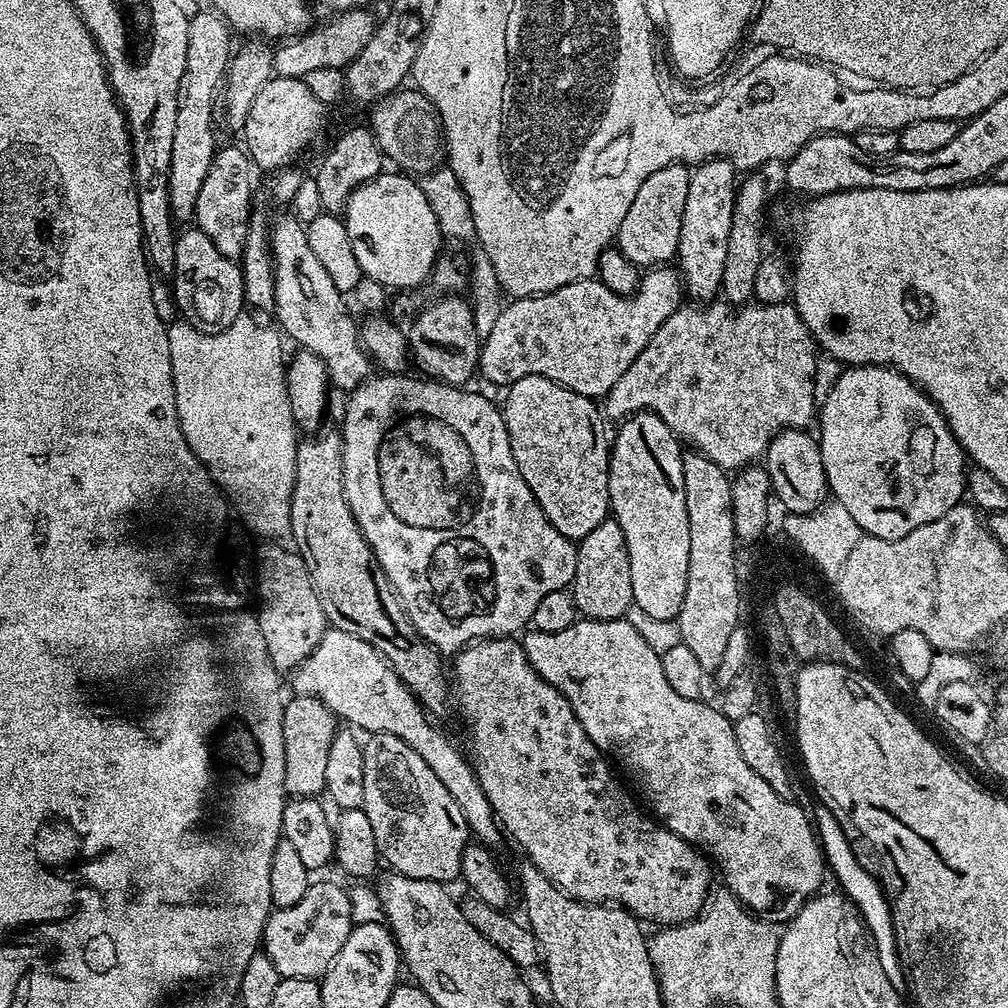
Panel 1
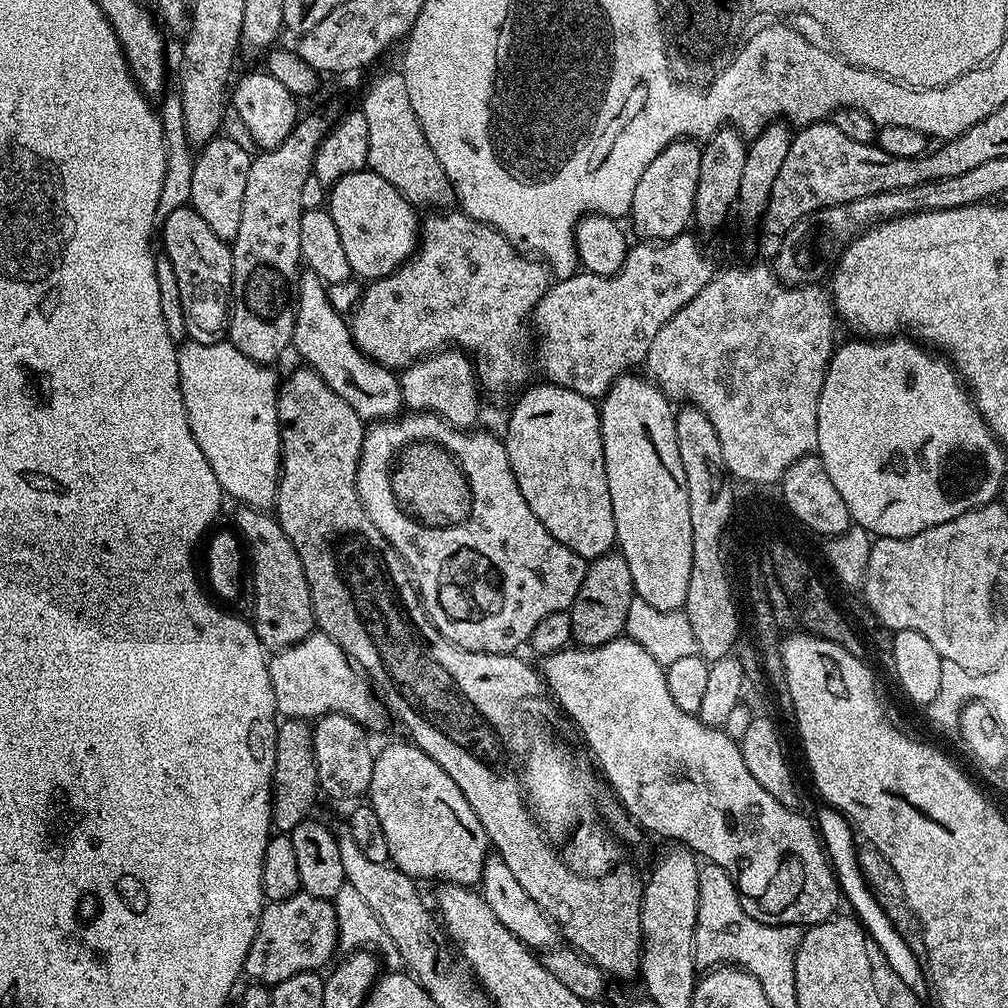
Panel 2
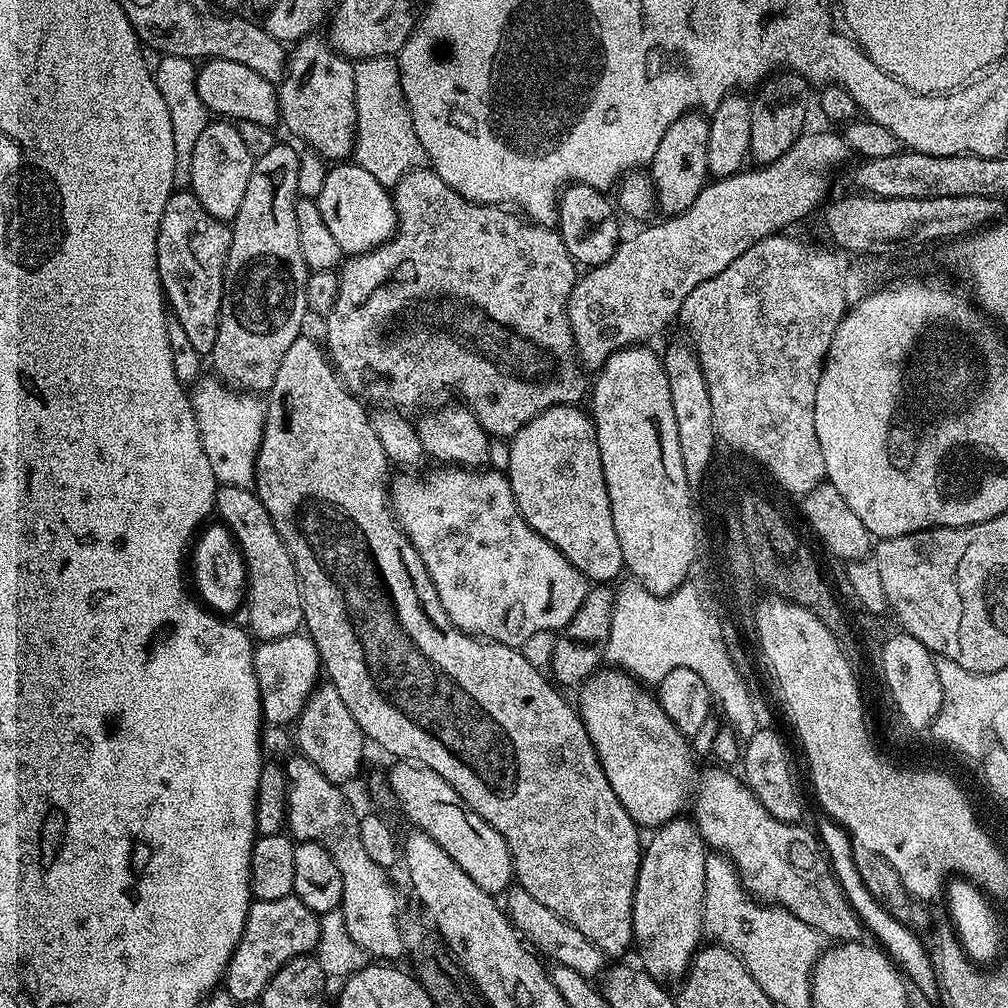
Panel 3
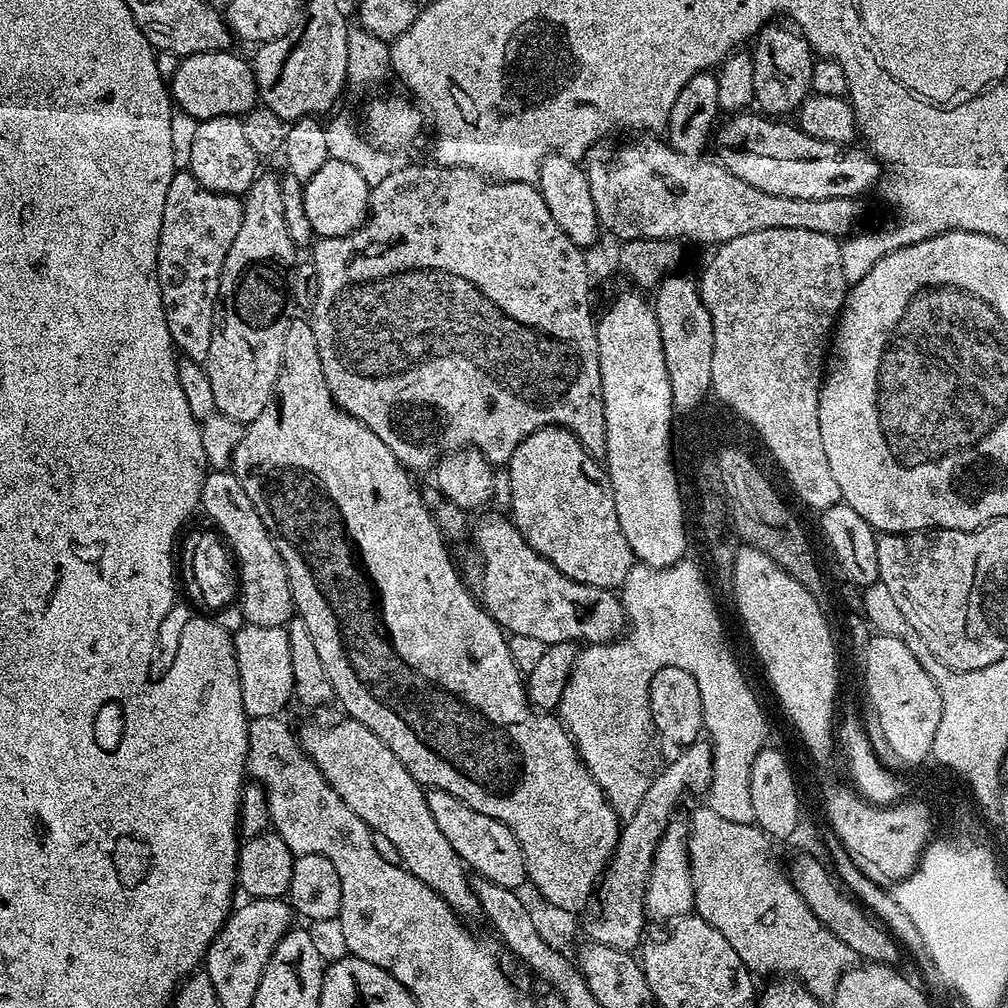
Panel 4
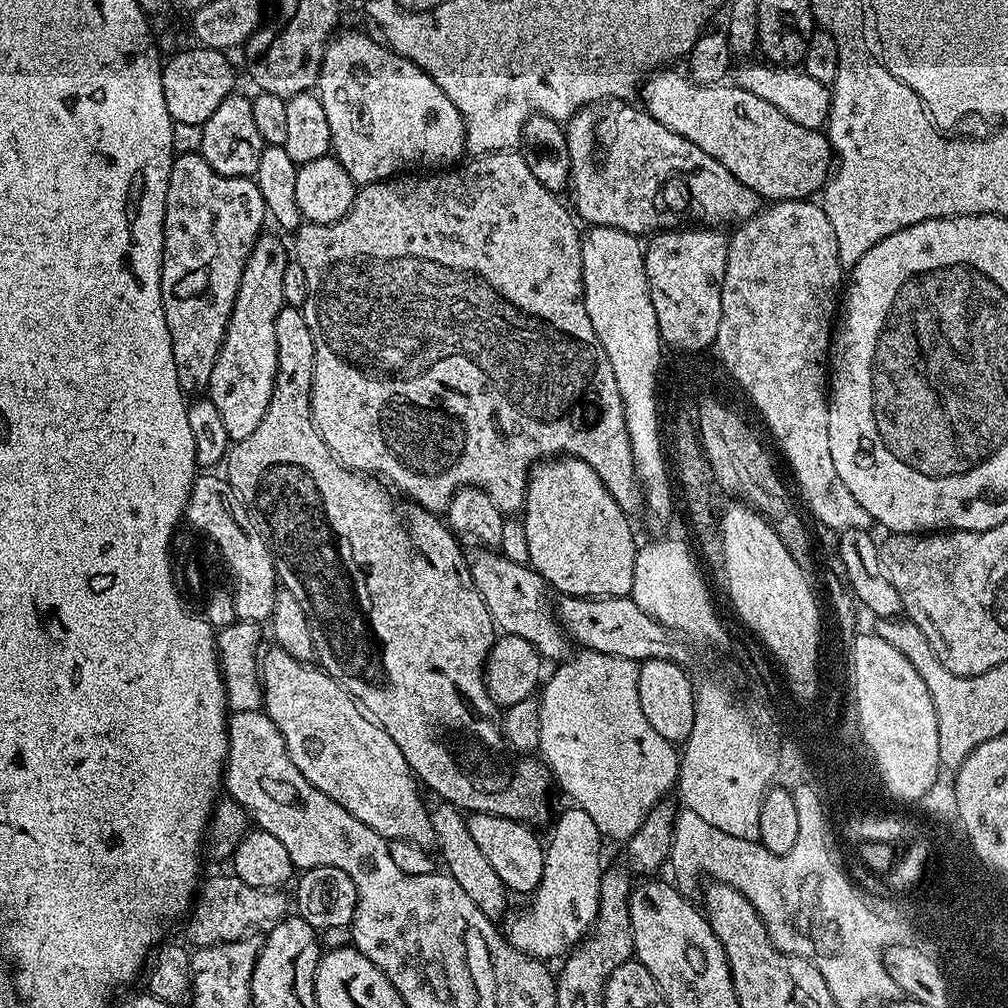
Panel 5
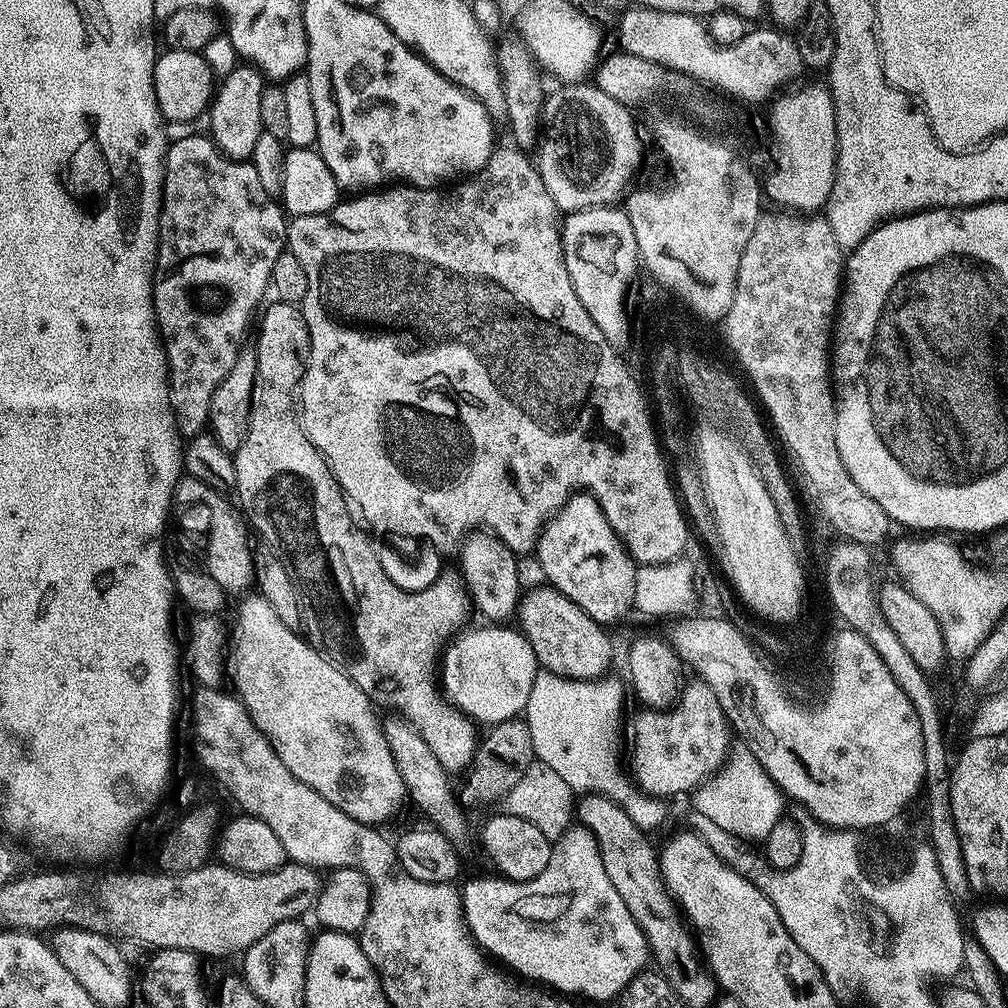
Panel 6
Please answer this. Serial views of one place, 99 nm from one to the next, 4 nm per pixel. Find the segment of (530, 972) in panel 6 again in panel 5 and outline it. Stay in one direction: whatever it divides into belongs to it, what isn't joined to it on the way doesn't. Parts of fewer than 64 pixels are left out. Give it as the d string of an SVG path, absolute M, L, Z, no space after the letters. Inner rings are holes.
M575 806L568 808L559 816L550 842L547 841L542 882L531 893L529 900L532 901L528 908L509 911L502 924L504 935L515 948L545 962L571 952L588 935L598 914L602 871L600 844L604 837L591 821L590 814Z

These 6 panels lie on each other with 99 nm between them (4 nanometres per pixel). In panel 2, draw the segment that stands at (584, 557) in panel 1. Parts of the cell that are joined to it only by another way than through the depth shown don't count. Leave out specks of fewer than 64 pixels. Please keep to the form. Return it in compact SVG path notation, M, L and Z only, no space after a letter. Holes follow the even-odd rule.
M610 551L591 561L570 609L573 641L581 648L593 648L625 635L626 614L630 614L633 599L630 566L626 566L626 558L619 551Z

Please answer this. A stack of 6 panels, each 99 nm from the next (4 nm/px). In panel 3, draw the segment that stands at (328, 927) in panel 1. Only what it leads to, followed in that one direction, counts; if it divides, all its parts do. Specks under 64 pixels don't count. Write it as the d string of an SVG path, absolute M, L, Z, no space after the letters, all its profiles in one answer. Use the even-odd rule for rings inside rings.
M294 894L286 898L274 898L274 902L253 899L248 906L242 938L224 971L223 991L231 994L240 1006L251 1000L252 1003L259 1001L270 978L274 978L274 974L278 974L286 962L315 953L319 930L320 916Z

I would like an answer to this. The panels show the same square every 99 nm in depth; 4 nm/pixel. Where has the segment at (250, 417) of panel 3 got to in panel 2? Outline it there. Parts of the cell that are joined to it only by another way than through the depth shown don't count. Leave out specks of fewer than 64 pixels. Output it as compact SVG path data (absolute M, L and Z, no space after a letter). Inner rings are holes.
M184 342L179 345L178 374L182 402L198 442L198 450L206 454L214 478L218 478L221 493L233 496L241 505L268 510L276 502L276 486L280 483L280 423L278 422L278 376L267 364L259 364L254 358L246 358L231 342L198 344Z

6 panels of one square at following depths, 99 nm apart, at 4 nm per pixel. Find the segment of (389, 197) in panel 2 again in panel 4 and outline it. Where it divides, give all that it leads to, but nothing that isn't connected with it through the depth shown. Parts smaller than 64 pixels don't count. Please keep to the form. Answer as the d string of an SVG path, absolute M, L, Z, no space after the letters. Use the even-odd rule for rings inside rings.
M329 159L326 166L320 167L314 174L314 178L303 181L304 201L306 202L306 218L310 218L310 226L317 237L345 236L355 232L365 220L368 219L368 202L370 199L370 187L365 178L347 162Z

